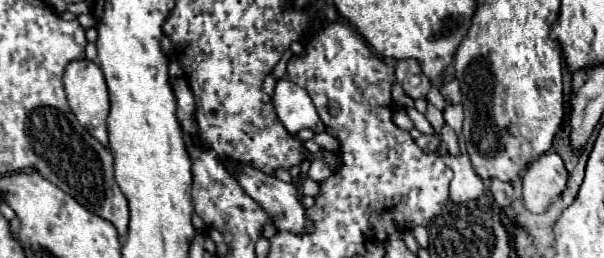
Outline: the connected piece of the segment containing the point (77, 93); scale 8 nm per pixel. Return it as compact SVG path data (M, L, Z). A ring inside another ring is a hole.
M73 61L67 65L65 75L63 75L63 83L65 83L65 93L67 93L67 101L71 111L75 113L77 121L103 145L109 145L109 137L107 137L107 113L109 113L109 93L107 93L107 85L103 79L101 69L93 63L93 61Z

